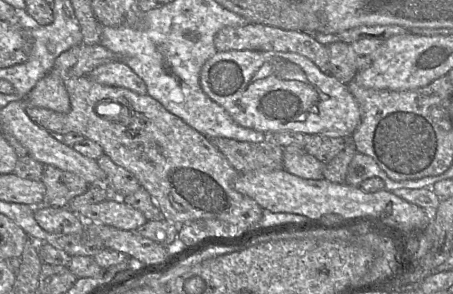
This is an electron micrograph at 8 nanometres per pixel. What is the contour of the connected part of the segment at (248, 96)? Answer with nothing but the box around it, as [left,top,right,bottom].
[200,50,361,136]

